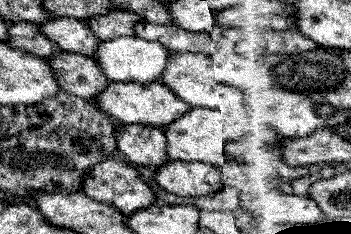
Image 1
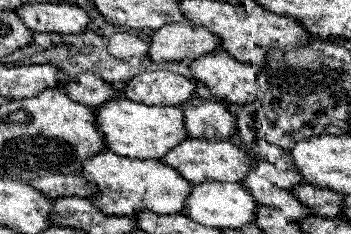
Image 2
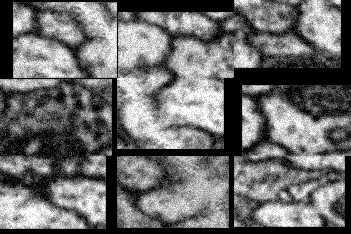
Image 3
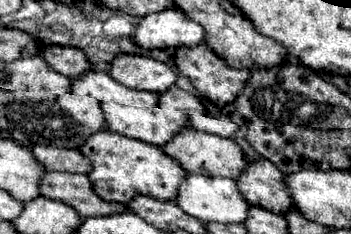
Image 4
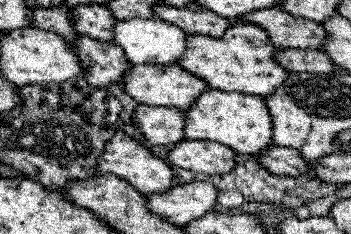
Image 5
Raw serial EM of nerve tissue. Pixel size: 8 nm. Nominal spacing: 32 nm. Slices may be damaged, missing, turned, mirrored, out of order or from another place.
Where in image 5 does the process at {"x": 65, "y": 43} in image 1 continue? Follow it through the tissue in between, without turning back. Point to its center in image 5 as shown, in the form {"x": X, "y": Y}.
{"x": 97, "y": 22}

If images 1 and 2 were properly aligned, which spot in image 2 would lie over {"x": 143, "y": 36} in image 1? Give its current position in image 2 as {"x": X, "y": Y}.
{"x": 216, "y": 229}

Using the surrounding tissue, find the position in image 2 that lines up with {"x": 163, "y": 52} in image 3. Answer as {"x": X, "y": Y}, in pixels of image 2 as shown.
{"x": 187, "y": 196}

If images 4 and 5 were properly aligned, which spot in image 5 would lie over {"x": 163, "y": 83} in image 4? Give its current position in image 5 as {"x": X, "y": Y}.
{"x": 176, "y": 149}

